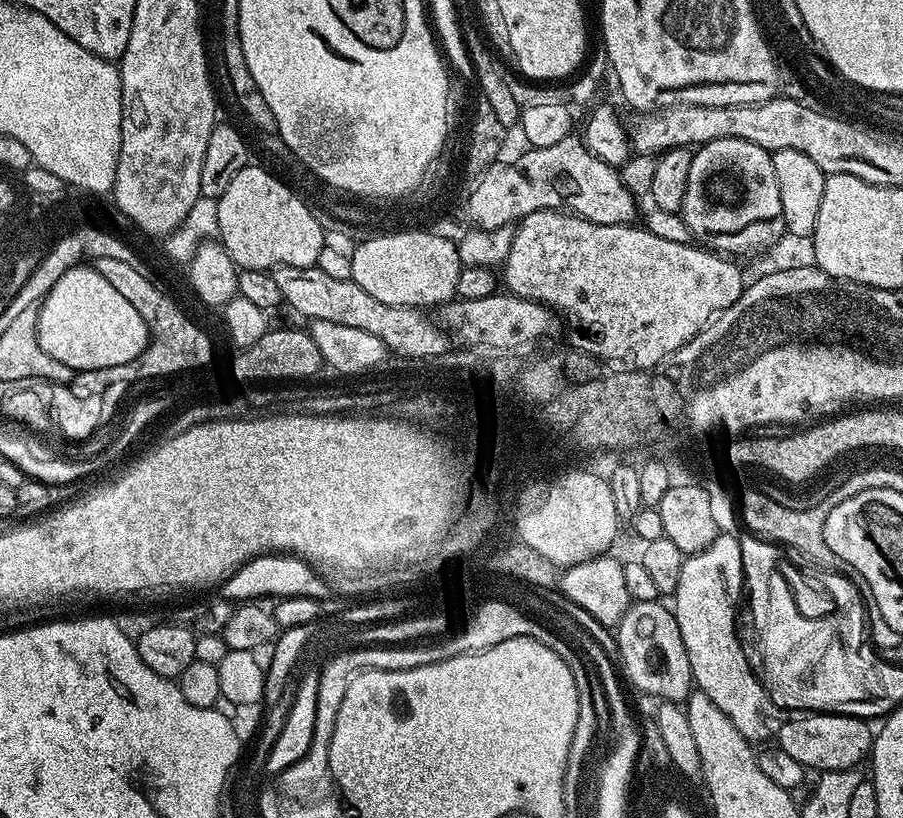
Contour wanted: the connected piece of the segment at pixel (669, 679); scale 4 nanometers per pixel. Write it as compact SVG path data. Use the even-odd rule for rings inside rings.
M633 602L614 629L617 648L620 651L619 667L640 692L657 696L657 701L680 704L687 701L694 691L690 654L686 654L686 642L682 642L682 630L678 630L675 611L667 603Z

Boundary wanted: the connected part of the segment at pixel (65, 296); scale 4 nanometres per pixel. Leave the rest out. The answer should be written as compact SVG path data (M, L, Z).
M95 267L66 270L38 305L36 333L42 350L77 373L122 366L148 346L149 331L142 316Z

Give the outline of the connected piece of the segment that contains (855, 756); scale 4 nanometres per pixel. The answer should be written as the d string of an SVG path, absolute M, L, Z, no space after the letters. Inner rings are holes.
M813 712L800 714L795 718L785 719L780 727L778 746L790 754L795 761L800 762L804 769L813 773L837 772L854 768L869 759L872 742L874 739L873 729L868 729L869 721L855 714L850 716L838 716L835 712Z

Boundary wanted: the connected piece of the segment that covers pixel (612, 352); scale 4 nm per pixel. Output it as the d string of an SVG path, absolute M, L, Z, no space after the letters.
M540 208L534 214L525 216L515 225L512 233L512 245L508 251L508 257L504 259L502 271L504 271L504 284L509 293L521 296L524 300L532 300L535 304L543 304L553 313L565 316L572 323L571 347L579 349L601 362L607 362L612 366L631 366L637 370L652 370L655 364L663 365L670 356L675 354L680 347L686 346L702 329L707 328L713 319L725 312L743 294L746 287L746 279L740 273L740 268L735 264L735 259L724 254L717 254L703 246L697 246L689 242L669 242L667 238L658 238L658 234L648 231L647 227L636 228L632 224L595 224L584 220L580 216L573 216L567 210L555 208Z

